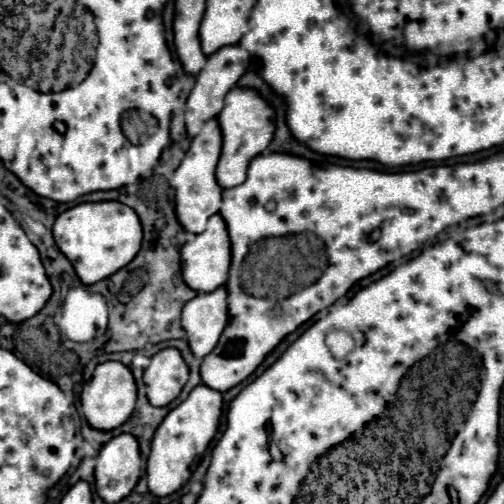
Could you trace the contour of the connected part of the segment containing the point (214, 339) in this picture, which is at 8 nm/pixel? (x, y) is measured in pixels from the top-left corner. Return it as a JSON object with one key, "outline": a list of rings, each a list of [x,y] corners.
{"outline":[[[220,286],[214,292],[198,294],[182,308],[182,328],[196,358],[204,358],[218,344],[218,338],[228,322],[226,298],[226,288]]]}

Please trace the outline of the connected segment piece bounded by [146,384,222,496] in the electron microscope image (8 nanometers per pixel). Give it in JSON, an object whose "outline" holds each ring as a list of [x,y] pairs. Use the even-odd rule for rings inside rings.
{"outline":[[[204,384],[196,386],[184,402],[180,402],[166,414],[166,418],[154,432],[146,464],[146,482],[150,494],[168,496],[186,484],[186,480],[192,476],[194,460],[206,452],[210,440],[216,436],[220,414],[222,414],[222,394]]]}

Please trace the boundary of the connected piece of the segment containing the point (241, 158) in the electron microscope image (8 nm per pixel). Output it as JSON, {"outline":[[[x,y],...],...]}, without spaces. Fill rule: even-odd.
{"outline":[[[236,86],[232,92],[228,92],[224,98],[224,108],[216,116],[222,130],[222,154],[216,166],[216,180],[220,188],[234,188],[246,180],[250,160],[262,154],[274,136],[272,116],[274,110],[254,90],[242,90]]]}

